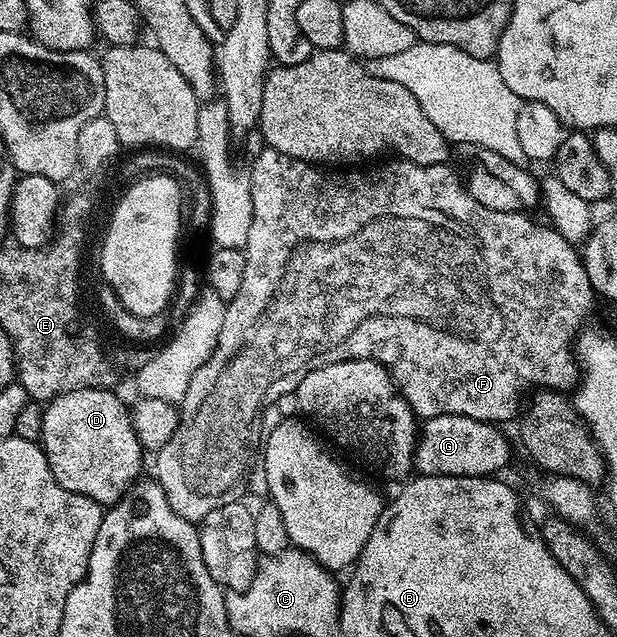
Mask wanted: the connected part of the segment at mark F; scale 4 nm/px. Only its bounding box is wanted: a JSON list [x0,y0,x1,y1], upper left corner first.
[152,146,596,525]

